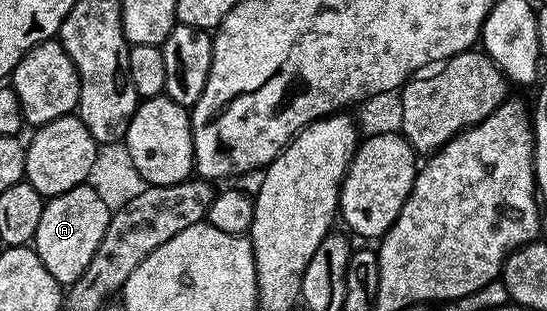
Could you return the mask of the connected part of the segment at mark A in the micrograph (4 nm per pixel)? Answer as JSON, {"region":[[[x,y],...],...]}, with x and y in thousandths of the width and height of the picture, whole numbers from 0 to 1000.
{"region":[[[159,592],[128,605],[82,646],[77,707],[62,768],[62,801],[77,849],[84,849],[84,875],[91,875],[91,887],[99,887],[112,923],[124,926],[157,875],[165,836],[172,836],[172,817],[194,756],[199,698],[199,662]]]}

